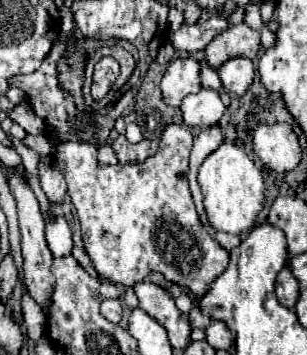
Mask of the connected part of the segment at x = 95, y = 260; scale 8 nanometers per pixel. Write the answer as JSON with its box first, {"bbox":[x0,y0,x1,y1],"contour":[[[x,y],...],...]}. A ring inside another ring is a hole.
{"bbox":[56,125,230,299],"contour":[[[170,125],[162,133],[158,153],[146,159],[144,163],[132,165],[100,165],[96,157],[98,155],[96,143],[68,141],[56,147],[56,165],[66,179],[67,193],[80,220],[84,251],[88,253],[94,269],[102,279],[132,287],[136,283],[142,283],[150,271],[158,271],[168,281],[178,283],[180,287],[192,291],[198,299],[202,299],[210,289],[212,281],[226,271],[230,259],[228,251],[220,247],[202,227],[188,189],[188,157],[192,151],[192,139],[194,135],[188,127]]]}

